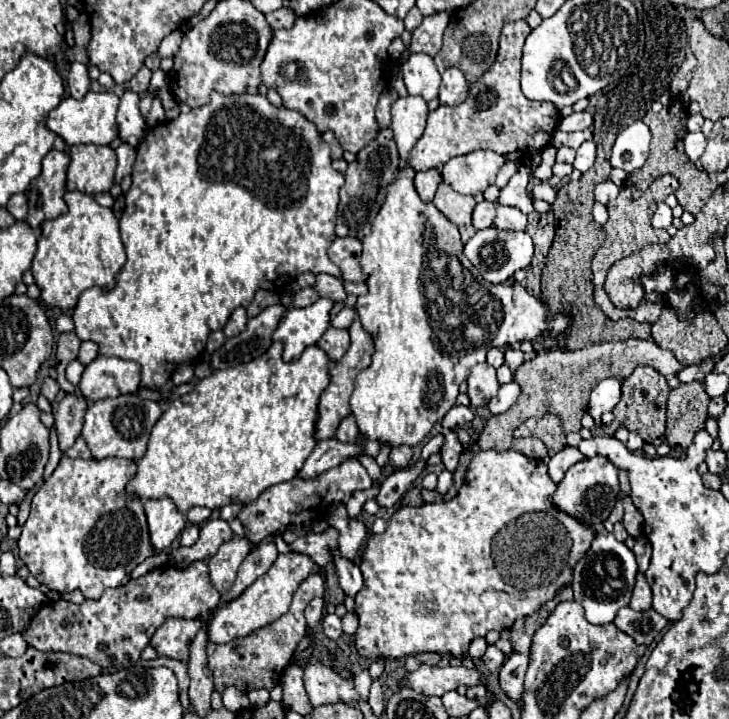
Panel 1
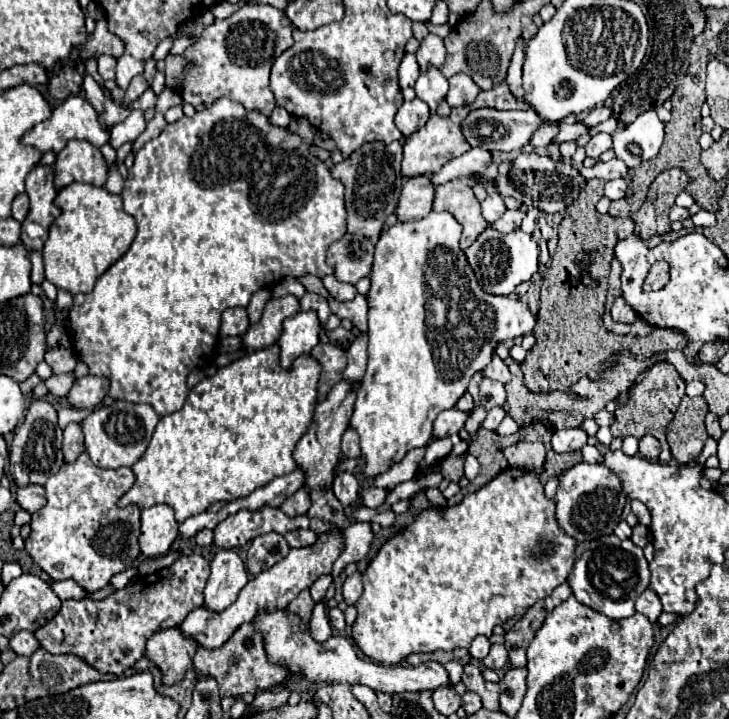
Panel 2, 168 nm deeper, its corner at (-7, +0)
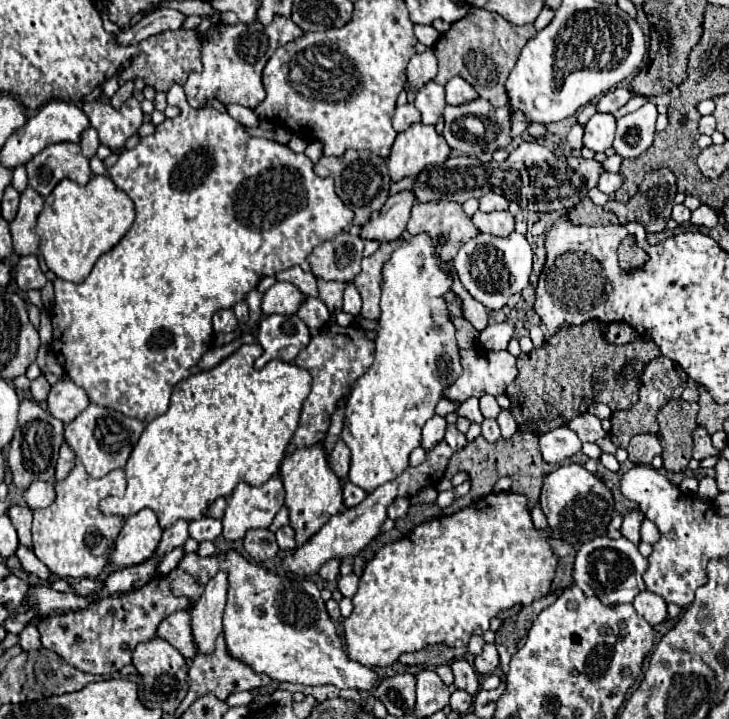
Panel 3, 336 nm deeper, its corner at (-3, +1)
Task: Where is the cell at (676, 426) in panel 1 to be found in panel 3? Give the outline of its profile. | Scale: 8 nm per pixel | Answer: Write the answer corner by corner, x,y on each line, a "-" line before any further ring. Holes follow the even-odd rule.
682,399
668,401
660,413
660,443
662,443
662,459
666,471
680,473
688,467
692,459
692,433
698,427
696,423
698,403
688,403

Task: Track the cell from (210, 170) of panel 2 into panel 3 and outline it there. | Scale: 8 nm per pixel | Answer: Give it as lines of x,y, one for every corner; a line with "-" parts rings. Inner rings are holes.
174,84
166,93
167,102
179,102
180,115
174,119
166,119
162,125
156,127
156,131
148,137
144,137
138,147
134,149
124,149
112,169
106,169
104,163
98,157
90,159
90,169
98,175
110,175
112,181
122,189
124,193
130,195
136,207
136,219
128,233
120,239
118,245
114,245
110,251
106,251
94,265
92,273
82,281
82,283
70,283
64,279
54,281
54,295
58,295
58,307
56,307
56,297
50,309
50,319
52,319
52,351
56,355
58,365
64,369
64,373
80,385
90,403
100,405
100,407
110,407
126,417
134,417
142,423
150,423
162,413
166,413
168,403
170,403
170,393
176,383
184,381
190,377
190,369
200,361
200,357
210,349
214,329
212,329
212,315
220,309
234,307
238,301
246,297
250,289
256,289
260,279
264,277
274,277
276,273
290,269
294,265
300,265
304,271
308,271
308,261
306,257
312,253
314,247
322,245
324,241
330,241
332,237
344,233
350,229
354,213
340,201
340,197
334,191
334,181
332,177
318,177
314,173
314,163
304,155
304,153
294,153
288,147
270,141
270,139
260,139
260,137
250,137
244,127
232,119
228,113
220,113
214,107
202,107
194,109
187,102
183,87

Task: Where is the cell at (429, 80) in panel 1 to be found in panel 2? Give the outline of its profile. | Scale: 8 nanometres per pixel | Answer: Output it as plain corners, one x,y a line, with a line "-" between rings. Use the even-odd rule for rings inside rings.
428,68
426,72
420,72
420,78
416,80
416,96
420,100
424,100
430,110
434,112
436,106
444,100
446,92
448,92
448,80
442,76
442,72
438,68

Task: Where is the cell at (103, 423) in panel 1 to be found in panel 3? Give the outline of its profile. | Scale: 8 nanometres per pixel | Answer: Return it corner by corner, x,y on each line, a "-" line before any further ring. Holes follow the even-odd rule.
90,405
72,423
68,423
64,427
64,441
70,445
76,459
86,467
86,473
90,477
98,479
98,477
104,477
106,473
110,473
114,469
122,469
126,465
142,431
144,431
144,425
138,419
126,417
114,409

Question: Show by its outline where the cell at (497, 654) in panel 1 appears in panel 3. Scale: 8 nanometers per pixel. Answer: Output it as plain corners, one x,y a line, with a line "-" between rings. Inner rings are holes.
486,643
484,651
480,655
476,655
474,667
482,675
490,675
490,673
496,671
496,667
498,667
498,651
496,651
496,647
492,643

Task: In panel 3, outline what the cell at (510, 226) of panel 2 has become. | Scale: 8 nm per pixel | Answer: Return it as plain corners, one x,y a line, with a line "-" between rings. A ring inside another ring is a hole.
476,211
472,215
472,223
480,233
496,235
496,237
508,237
514,231
514,217
508,211

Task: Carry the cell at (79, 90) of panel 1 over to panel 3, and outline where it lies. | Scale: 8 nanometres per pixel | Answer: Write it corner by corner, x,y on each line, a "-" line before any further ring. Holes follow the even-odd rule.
130,97
120,109
114,109
110,103
84,103
84,113
88,113
90,125
98,129
100,143
106,145
112,153
120,153
124,143
138,133
142,127
142,109
140,103

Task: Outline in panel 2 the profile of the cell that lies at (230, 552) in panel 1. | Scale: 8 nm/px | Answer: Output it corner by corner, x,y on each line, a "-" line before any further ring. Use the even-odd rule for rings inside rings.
220,550
210,562
210,578
204,590
204,606
220,612
228,608
248,584
248,574
242,558
234,550

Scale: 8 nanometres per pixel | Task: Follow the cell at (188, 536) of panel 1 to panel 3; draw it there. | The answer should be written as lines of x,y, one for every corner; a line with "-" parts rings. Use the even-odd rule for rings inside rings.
202,517
200,521
192,521
188,531
190,531
190,537
196,539
198,543
214,541
218,535
222,535
222,521
214,517

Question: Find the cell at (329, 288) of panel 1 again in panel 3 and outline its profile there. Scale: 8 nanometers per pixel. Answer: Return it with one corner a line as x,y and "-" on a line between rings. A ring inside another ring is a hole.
318,279
318,297
326,303
326,307
332,315
342,311
342,295
344,295
346,287
348,287
348,283

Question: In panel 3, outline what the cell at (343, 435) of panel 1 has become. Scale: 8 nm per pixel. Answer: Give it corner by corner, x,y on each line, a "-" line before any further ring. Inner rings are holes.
342,439
336,441
332,453
328,455
328,463
332,467
332,471
336,473
338,479
346,479
348,477
348,467
350,467
350,449
346,447
346,443

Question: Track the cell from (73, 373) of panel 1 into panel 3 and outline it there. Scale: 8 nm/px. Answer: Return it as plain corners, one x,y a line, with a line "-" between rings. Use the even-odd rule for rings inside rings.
40,375
38,379
34,379
30,383
30,395
32,395
32,401
36,401
36,403
46,401
48,391
50,391
50,383
44,379
44,375

